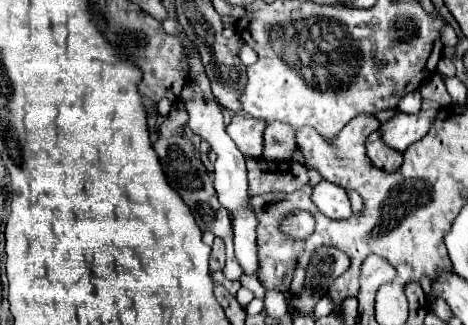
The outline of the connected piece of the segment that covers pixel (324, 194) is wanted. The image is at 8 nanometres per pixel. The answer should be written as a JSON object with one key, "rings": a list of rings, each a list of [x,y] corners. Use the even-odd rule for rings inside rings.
{"rings":[[[321,180],[317,186],[313,186],[311,200],[329,218],[337,220],[337,218],[349,218],[353,214],[347,192],[341,186],[331,184],[327,180]]]}

